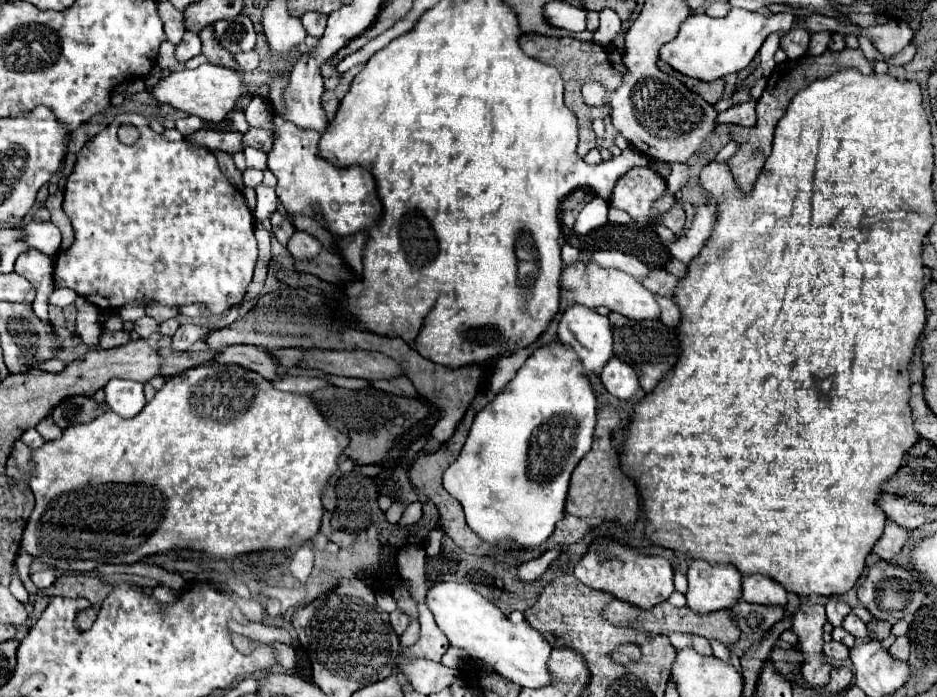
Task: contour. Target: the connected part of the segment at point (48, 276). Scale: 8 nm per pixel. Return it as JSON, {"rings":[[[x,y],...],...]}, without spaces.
{"rings":[[[27,249],[27,255],[19,255],[15,261],[15,271],[27,277],[33,287],[37,289],[37,297],[33,301],[33,311],[43,319],[47,319],[47,299],[53,293],[53,261],[49,255],[37,251],[37,249]]]}

